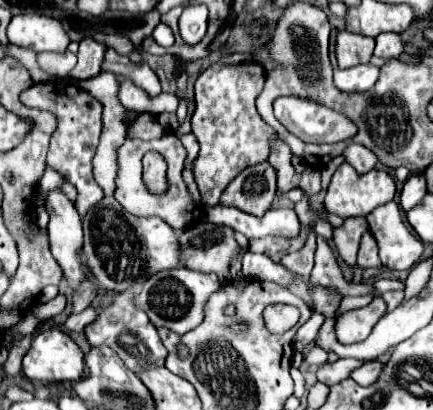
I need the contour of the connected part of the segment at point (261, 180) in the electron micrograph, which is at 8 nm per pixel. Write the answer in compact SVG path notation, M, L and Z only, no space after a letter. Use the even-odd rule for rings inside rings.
M263 160L245 168L235 180L229 182L221 194L221 204L235 206L253 216L263 216L271 208L275 192L277 172L267 160Z

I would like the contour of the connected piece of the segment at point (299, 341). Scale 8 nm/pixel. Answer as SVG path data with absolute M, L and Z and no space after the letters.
M313 314L295 334L295 348L305 348L307 344L311 344L315 340L315 336L319 334L319 326L323 326L323 316Z

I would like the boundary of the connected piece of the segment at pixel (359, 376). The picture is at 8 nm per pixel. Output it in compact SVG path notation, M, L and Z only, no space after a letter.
M371 360L371 362L363 362L363 366L359 366L355 372L351 372L351 380L355 380L359 386L369 386L373 384L379 374L381 374L383 364L379 360Z

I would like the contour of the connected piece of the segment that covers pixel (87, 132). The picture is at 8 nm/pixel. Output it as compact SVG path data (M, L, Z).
M65 80L33 84L29 90L21 94L21 102L31 108L45 108L57 118L57 128L51 136L47 152L47 164L77 188L75 208L83 218L103 198L103 190L93 178L93 164L91 164L101 136L101 102L95 100L89 92L81 90L79 86L65 84Z

